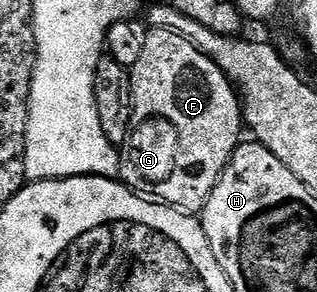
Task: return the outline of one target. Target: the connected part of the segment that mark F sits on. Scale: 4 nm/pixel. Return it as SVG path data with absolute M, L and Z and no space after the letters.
M149 28L144 35L138 65L130 70L132 99L140 99L140 111L164 111L164 115L168 115L168 119L172 119L172 123L180 127L180 163L176 163L176 175L172 175L172 179L168 179L168 183L160 187L160 201L189 213L203 212L214 185L220 180L220 174L242 142L240 96L213 59L206 57L195 45L172 30Z

